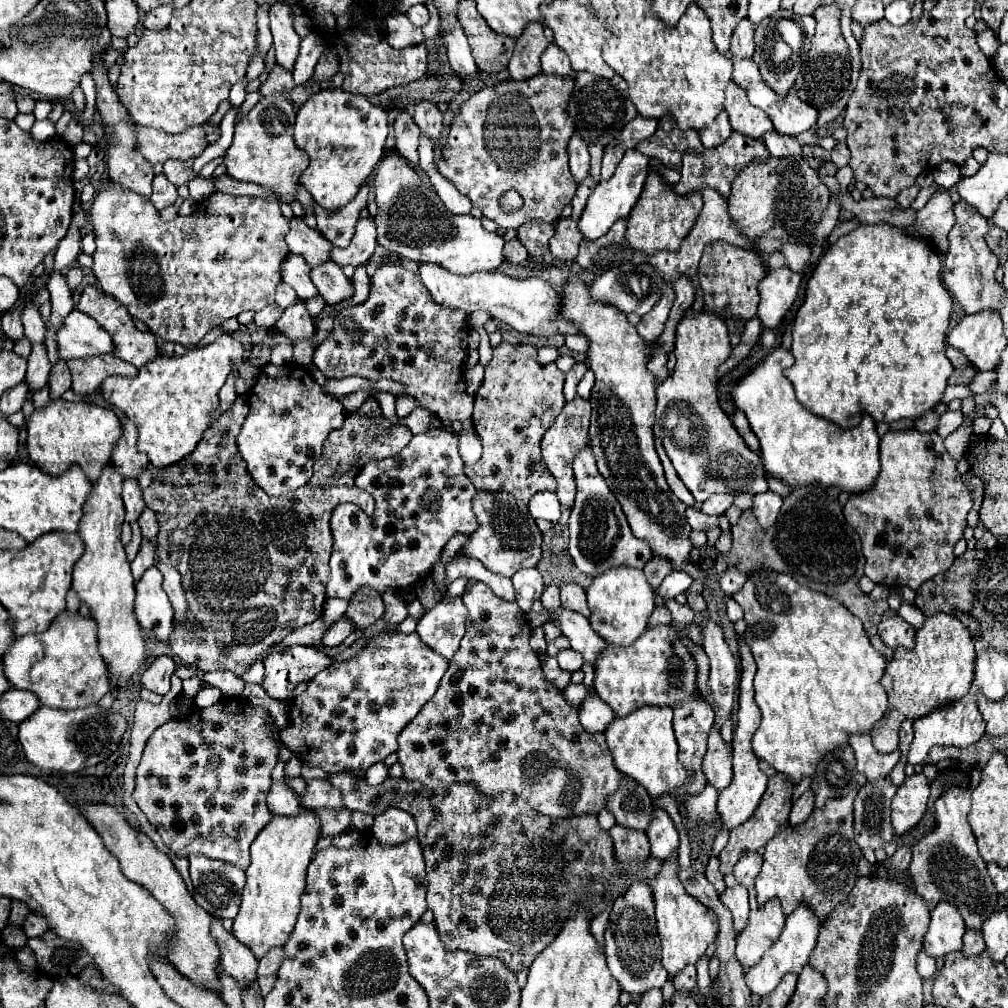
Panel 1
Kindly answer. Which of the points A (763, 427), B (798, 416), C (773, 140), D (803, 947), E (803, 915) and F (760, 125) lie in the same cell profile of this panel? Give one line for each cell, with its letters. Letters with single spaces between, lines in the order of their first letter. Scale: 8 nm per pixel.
A B
C
D E
F

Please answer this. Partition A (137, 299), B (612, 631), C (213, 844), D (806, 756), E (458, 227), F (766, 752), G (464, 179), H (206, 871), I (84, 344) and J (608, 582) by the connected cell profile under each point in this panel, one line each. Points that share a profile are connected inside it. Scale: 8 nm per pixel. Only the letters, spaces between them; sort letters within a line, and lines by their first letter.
A
B J
C
D F
E
G
H
I

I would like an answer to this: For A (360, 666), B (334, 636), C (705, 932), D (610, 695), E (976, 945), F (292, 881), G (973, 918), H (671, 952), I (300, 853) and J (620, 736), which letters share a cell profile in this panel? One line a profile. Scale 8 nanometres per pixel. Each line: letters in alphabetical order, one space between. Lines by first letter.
A
B
C H
D
E
F I
G
J

